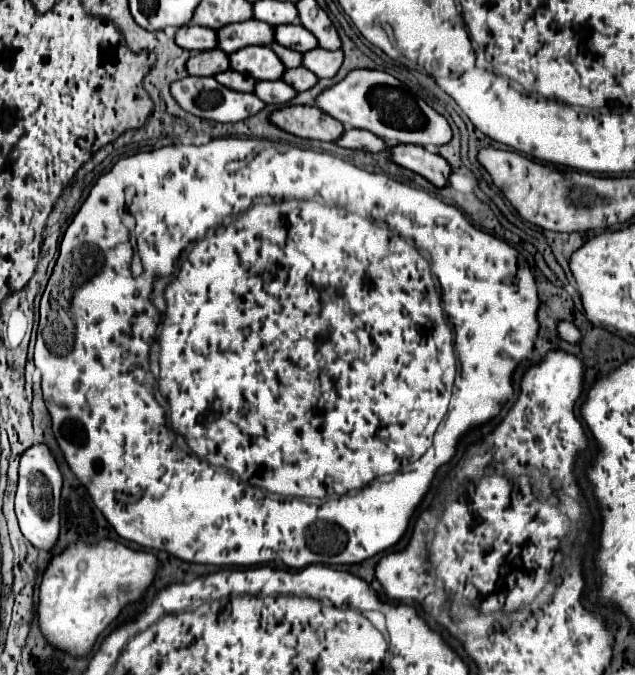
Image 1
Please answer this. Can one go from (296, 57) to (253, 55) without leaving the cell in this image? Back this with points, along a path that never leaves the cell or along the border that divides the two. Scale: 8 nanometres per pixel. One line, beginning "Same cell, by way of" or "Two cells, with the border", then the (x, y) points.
Two cells, with the border (274, 52), (278, 55), (278, 58), (280, 58), (280, 60), (284, 63), (284, 66), (286, 66), (287, 69)

